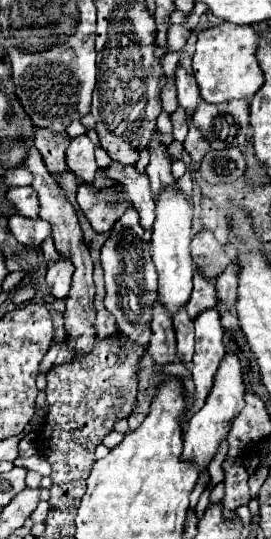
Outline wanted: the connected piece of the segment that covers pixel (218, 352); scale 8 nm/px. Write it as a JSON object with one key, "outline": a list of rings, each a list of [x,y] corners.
{"outline":[[[214,308],[200,312],[194,320],[194,326],[196,326],[196,352],[192,360],[192,378],[196,384],[196,394],[194,406],[190,408],[186,418],[200,410],[202,402],[210,392],[210,386],[214,384],[214,374],[226,354],[222,344],[224,328],[220,324],[220,314]]]}

